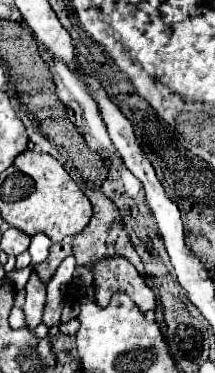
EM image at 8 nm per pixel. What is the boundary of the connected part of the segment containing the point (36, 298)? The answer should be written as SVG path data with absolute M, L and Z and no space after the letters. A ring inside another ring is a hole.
M32 272L26 284L26 304L22 308L26 312L26 322L30 330L34 330L40 324L44 304L46 304L46 284L40 280L36 272Z

